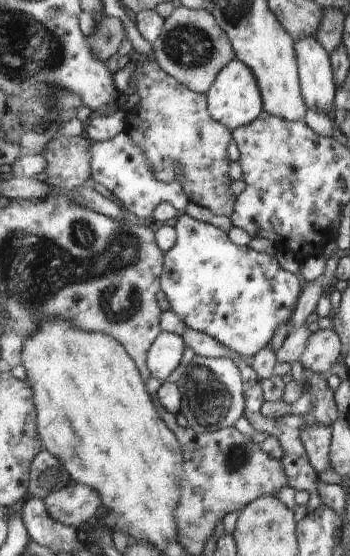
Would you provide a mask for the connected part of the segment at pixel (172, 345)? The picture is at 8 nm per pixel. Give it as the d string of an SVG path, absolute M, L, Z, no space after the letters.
M163 331L146 356L151 376L159 381L166 381L183 359L184 345L184 339L180 335Z

